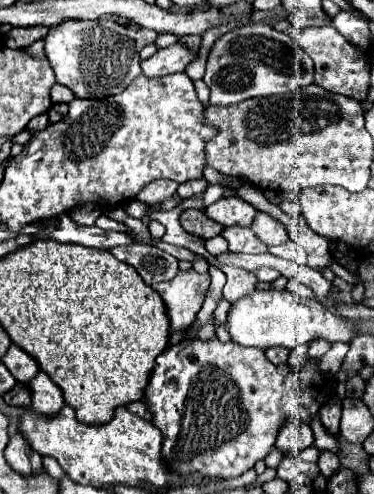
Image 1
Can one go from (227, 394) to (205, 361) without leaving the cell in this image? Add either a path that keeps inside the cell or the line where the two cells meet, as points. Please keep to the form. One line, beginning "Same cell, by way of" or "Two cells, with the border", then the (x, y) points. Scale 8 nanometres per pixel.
Same cell, by way of (220, 376)

